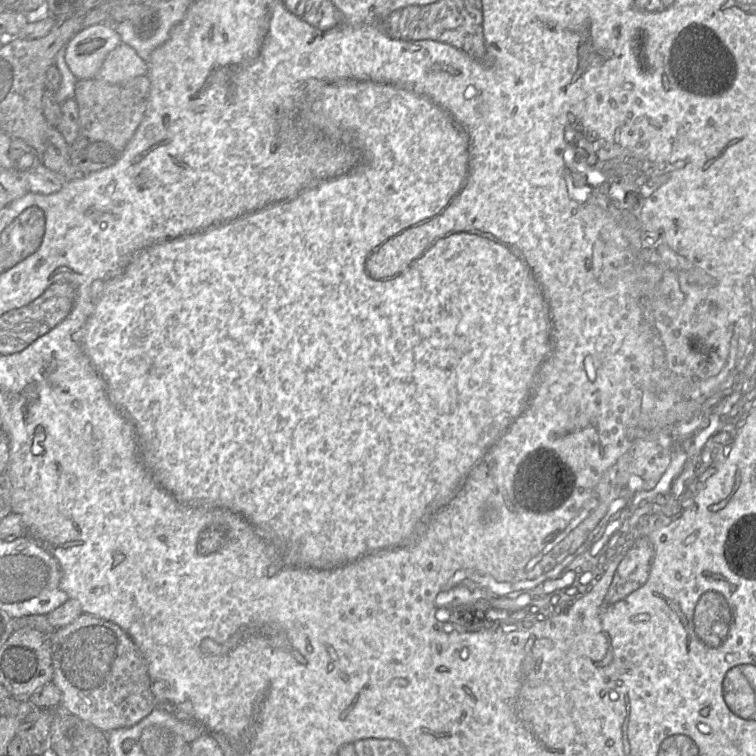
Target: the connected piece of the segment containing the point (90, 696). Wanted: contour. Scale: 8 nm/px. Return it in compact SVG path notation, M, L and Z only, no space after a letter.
M83 613L71 624L56 628L49 636L53 665L52 682L61 691L62 710L107 733L113 729L134 726L156 707L146 660L132 638L117 624Z

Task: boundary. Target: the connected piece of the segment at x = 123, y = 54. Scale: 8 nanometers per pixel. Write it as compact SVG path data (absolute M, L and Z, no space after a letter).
M121 43L106 56L94 79L118 84L137 76L144 76L147 71L147 63L136 51L131 46Z

